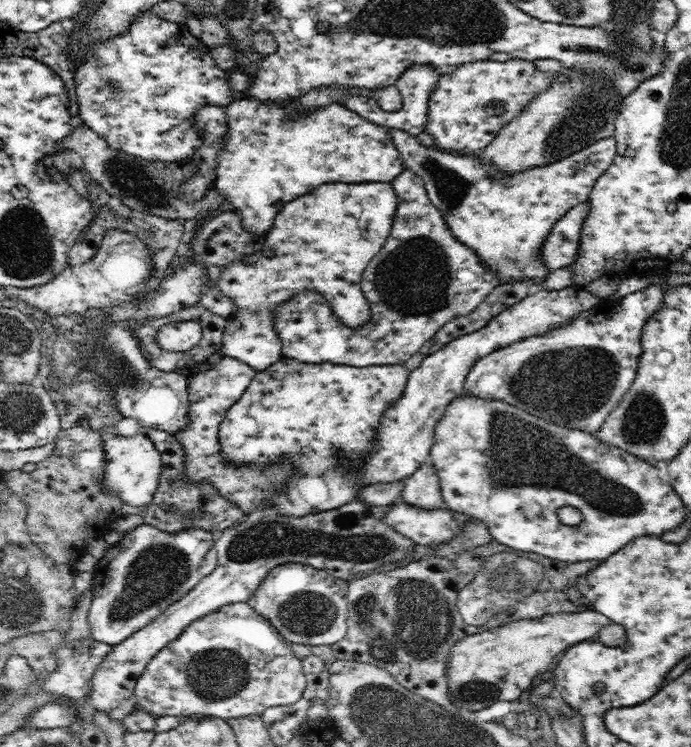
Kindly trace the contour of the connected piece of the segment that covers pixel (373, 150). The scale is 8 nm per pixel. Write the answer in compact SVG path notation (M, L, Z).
M237 96L225 108L228 134L226 144L217 152L215 186L226 200L226 207L240 211L244 229L265 235L277 212L291 200L312 192L326 183L391 183L406 169L402 154L388 134L388 128L362 118L344 104L326 104L314 112L299 112L297 101L264 104Z

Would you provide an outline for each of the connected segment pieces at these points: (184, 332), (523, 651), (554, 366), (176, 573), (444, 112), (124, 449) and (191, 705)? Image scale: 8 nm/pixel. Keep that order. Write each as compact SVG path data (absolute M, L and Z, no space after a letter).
M197 320L170 322L161 326L156 334L158 346L165 352L186 352L202 338Z
M600 612L556 613L518 620L466 636L450 650L446 677L452 704L462 710L478 712L500 700L519 700L532 680L550 668L554 658L580 642L592 641L602 628L613 621Z
M649 284L646 288L636 290L620 300L601 300L593 309L574 316L566 326L554 328L542 336L518 340L514 344L491 352L473 364L459 396L502 400L560 426L596 434L634 382L642 354L642 330L650 316L654 316L654 312L658 312L658 308L662 306L666 292L673 287L675 286L668 284Z
M150 524L129 530L120 544L106 550L93 570L93 598L88 610L91 637L112 646L120 644L188 594L200 582L198 567L212 548L212 535L202 528L166 532Z
M518 58L457 65L454 72L440 76L430 93L424 133L434 138L435 146L442 151L474 155L496 139L502 128L520 116L526 104L540 92L546 92L558 77L541 72L532 61Z
M138 433L133 437L115 434L103 442L105 452L105 474L102 487L122 500L122 503L133 507L145 508L153 502L161 476L162 461L153 440L146 433Z
M239 602L236 604L229 604L219 608L217 612L212 612L210 615L204 616L202 619L196 620L186 628L184 632L176 640L167 644L146 666L144 672L139 676L135 684L135 695L137 698L138 708L148 711L151 715L159 716L204 716L215 717L216 719L237 719L254 714L261 715L264 709L276 705L290 705L294 704L306 690L307 678L303 673L303 664L300 658L297 658L292 649L291 643L284 640L280 633L272 626L272 624L260 614L254 611L254 608L247 602Z

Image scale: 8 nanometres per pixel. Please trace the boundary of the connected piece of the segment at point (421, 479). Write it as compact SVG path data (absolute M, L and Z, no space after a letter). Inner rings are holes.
M430 460L422 463L421 467L405 480L400 501L426 510L446 508L436 472Z

